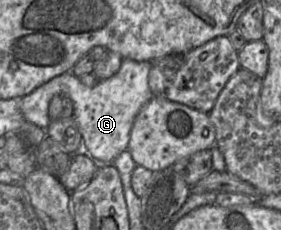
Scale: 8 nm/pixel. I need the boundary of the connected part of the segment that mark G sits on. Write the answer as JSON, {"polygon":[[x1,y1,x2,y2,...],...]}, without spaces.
{"polygon":[[123,58,119,70,113,76,102,81,97,81,97,83,93,86,85,86,79,81,78,77,74,76,71,72,65,72,50,79,43,85,37,87,31,93,20,98,19,108,27,122,37,125,46,132,50,122,48,115,50,100,56,94,66,94,73,104,72,116,77,123,77,127,82,137,82,150,99,165,111,164,121,152,127,150,133,122,139,111,153,97,148,84,150,70,150,61,138,62]]}

